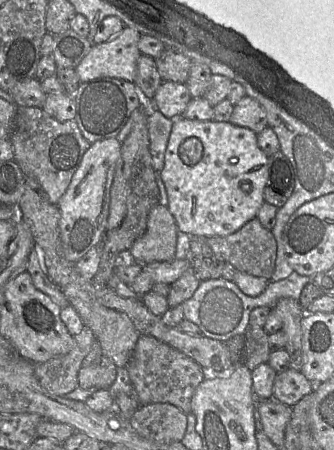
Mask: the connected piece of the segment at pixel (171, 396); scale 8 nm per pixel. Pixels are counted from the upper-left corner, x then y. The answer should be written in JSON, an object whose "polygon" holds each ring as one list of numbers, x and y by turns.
{"polygon":[[141,335,127,367,136,398,141,405,170,403,185,414,192,413,193,395,205,379,202,367,192,358,151,335]]}

